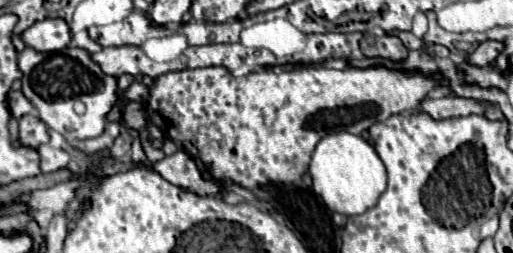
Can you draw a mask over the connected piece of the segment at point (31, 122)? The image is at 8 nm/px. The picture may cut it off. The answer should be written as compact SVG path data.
M24 115L20 119L20 143L30 149L38 149L42 143L48 143L48 127L40 123L34 115Z

